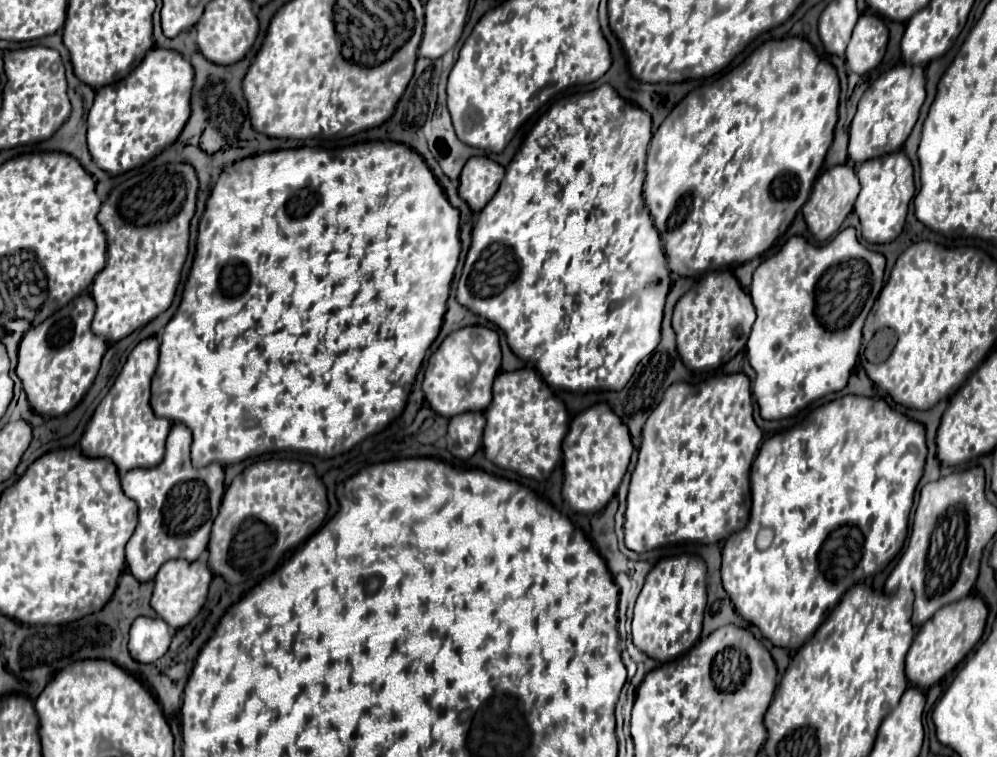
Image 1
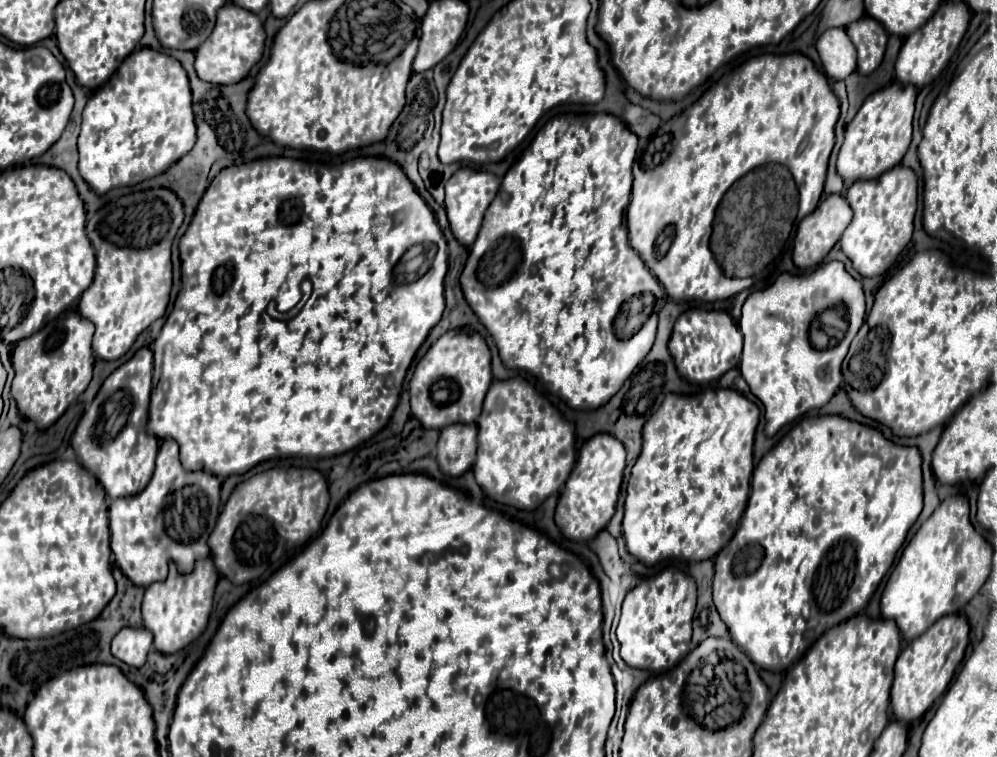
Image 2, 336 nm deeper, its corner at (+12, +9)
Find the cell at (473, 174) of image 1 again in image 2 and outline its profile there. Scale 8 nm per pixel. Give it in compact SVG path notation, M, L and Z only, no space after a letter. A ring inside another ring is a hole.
M462 167L452 175L452 181L448 181L446 185L446 213L448 213L448 221L450 221L450 229L456 237L456 241L462 247L470 247L476 241L478 229L482 225L482 217L488 209L488 205L492 203L492 199L496 197L500 189L500 179L494 173L488 171L474 171L470 167Z

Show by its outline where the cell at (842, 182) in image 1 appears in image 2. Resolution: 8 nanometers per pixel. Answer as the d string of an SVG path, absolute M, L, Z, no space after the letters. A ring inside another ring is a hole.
M830 195L826 197L818 209L814 213L810 213L808 217L804 217L804 221L800 221L798 225L798 233L794 239L794 263L800 269L812 269L818 267L824 257L830 253L830 249L840 241L844 229L850 225L852 221L852 209L848 207L848 203L844 201L842 195Z

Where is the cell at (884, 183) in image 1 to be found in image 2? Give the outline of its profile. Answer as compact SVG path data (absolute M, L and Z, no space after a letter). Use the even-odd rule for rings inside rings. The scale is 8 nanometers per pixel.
M896 165L876 181L856 181L848 187L846 201L854 211L852 223L840 239L840 249L862 277L880 277L898 259L914 233L918 181L912 169Z

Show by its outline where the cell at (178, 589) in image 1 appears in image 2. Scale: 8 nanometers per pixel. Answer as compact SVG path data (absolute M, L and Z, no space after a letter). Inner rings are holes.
M212 557L196 561L196 569L190 575L180 575L172 563L170 573L164 583L152 583L146 587L142 601L142 623L154 635L154 647L160 653L176 653L196 641L206 625L212 611L214 589L218 583L218 571Z

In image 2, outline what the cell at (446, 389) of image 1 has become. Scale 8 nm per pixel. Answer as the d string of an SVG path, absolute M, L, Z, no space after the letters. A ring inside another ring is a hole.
M448 331L418 361L410 379L412 415L426 429L442 429L452 423L476 423L482 401L492 383L490 349L480 333Z

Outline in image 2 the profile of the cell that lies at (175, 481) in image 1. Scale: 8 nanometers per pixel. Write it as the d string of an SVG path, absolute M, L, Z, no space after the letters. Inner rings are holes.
M166 439L160 445L156 457L156 471L148 487L138 495L114 499L108 513L110 513L110 531L112 531L112 553L116 565L134 585L148 587L156 581L164 581L170 563L176 563L180 573L192 573L196 559L204 559L210 555L208 537L220 515L220 479L206 471L194 471L194 473L184 471L178 459L178 443Z

